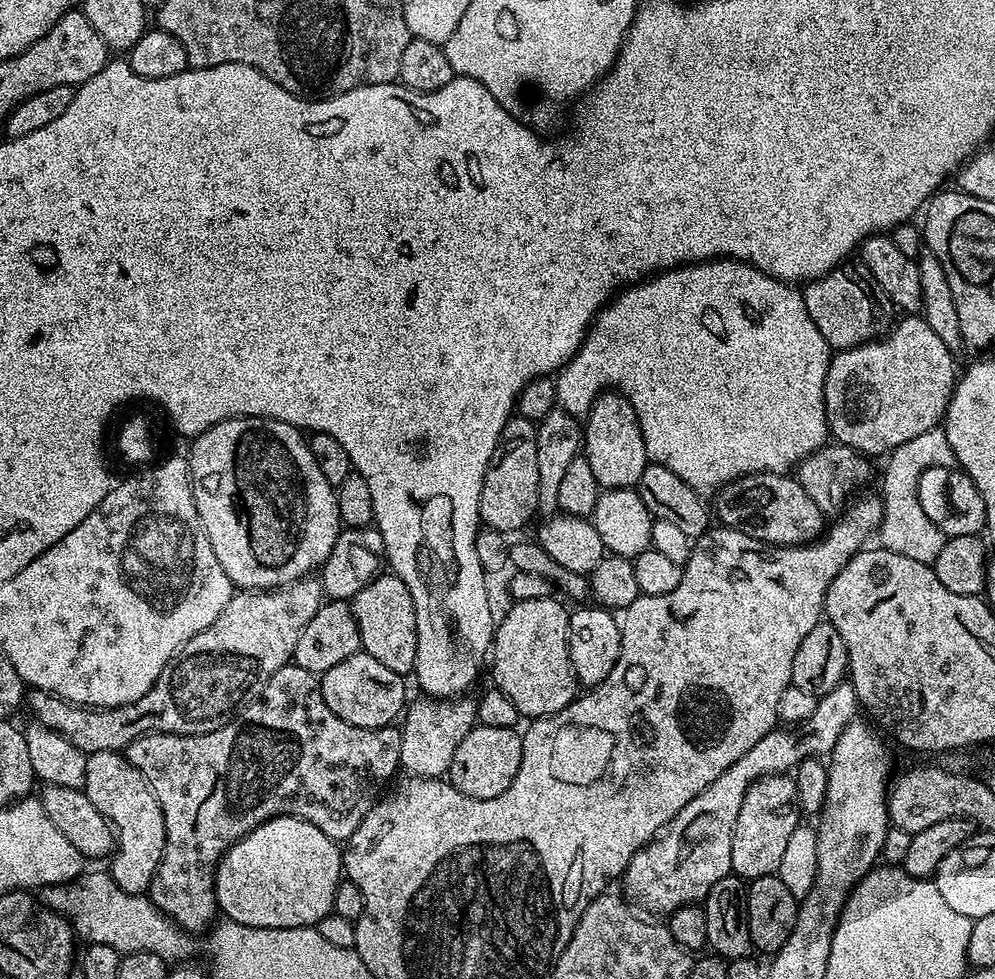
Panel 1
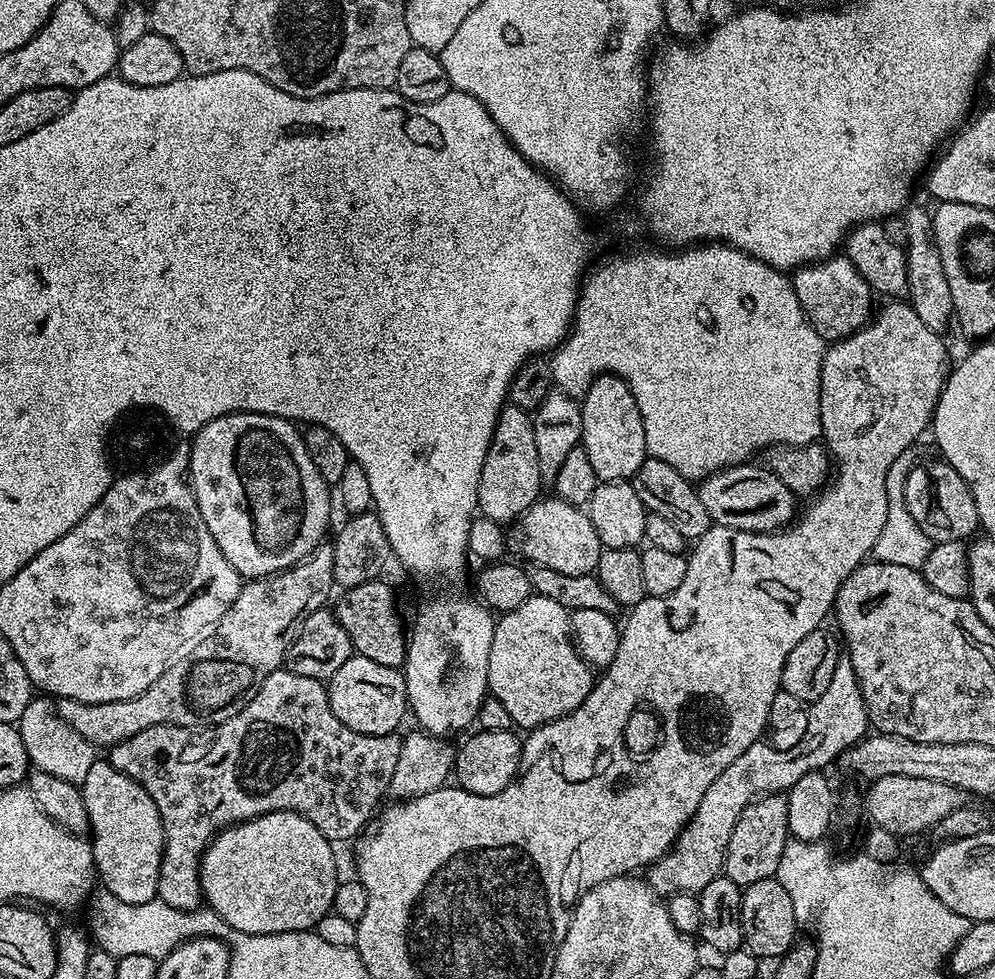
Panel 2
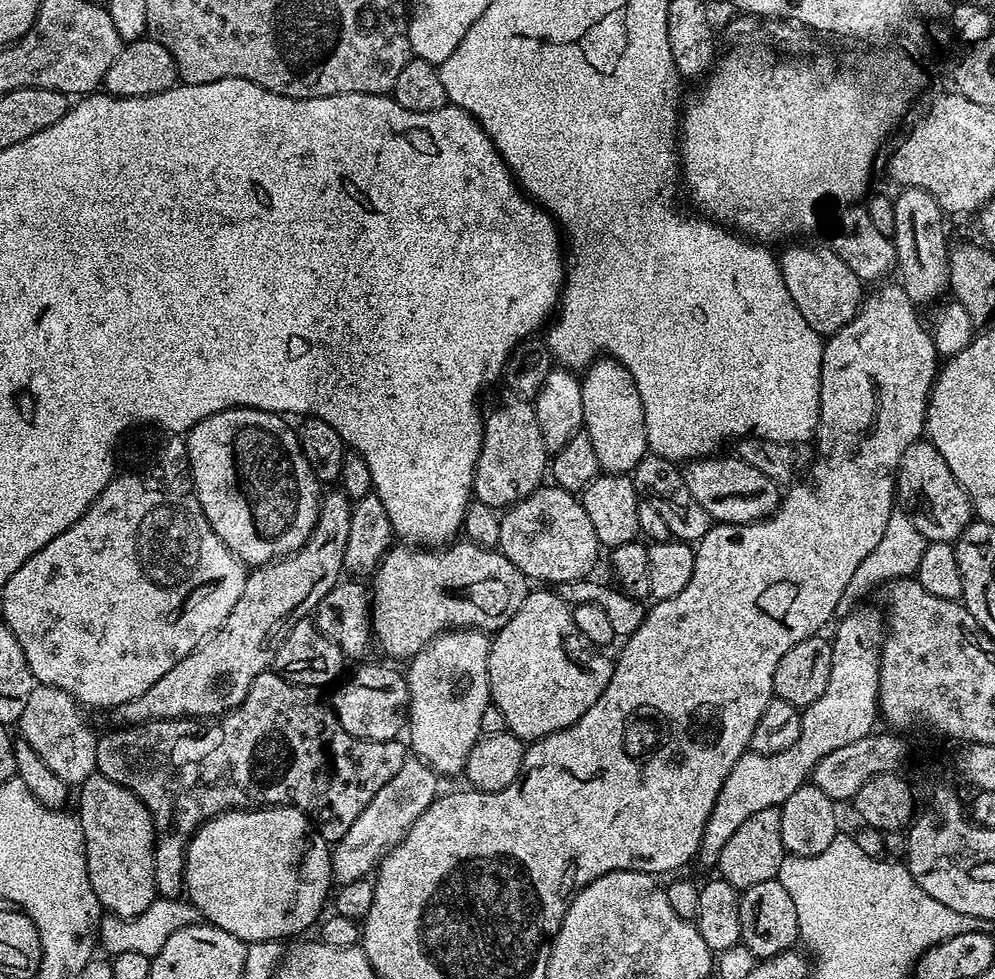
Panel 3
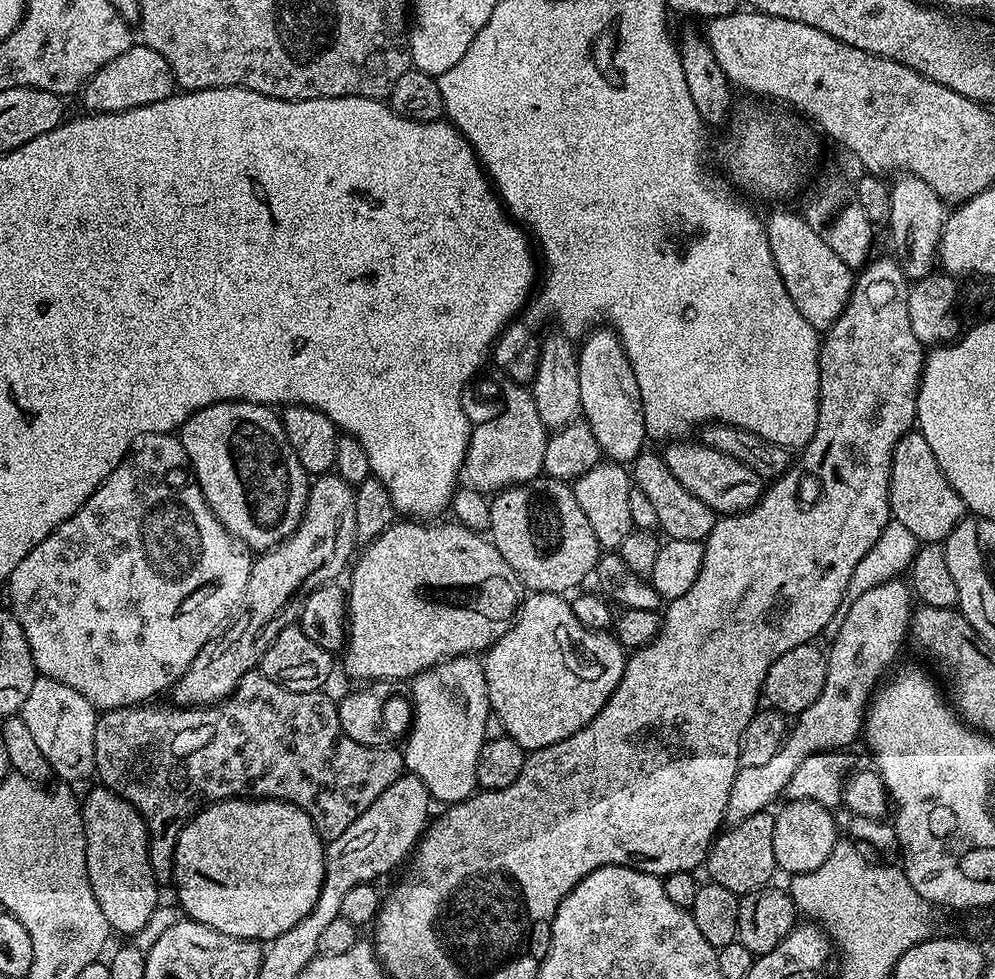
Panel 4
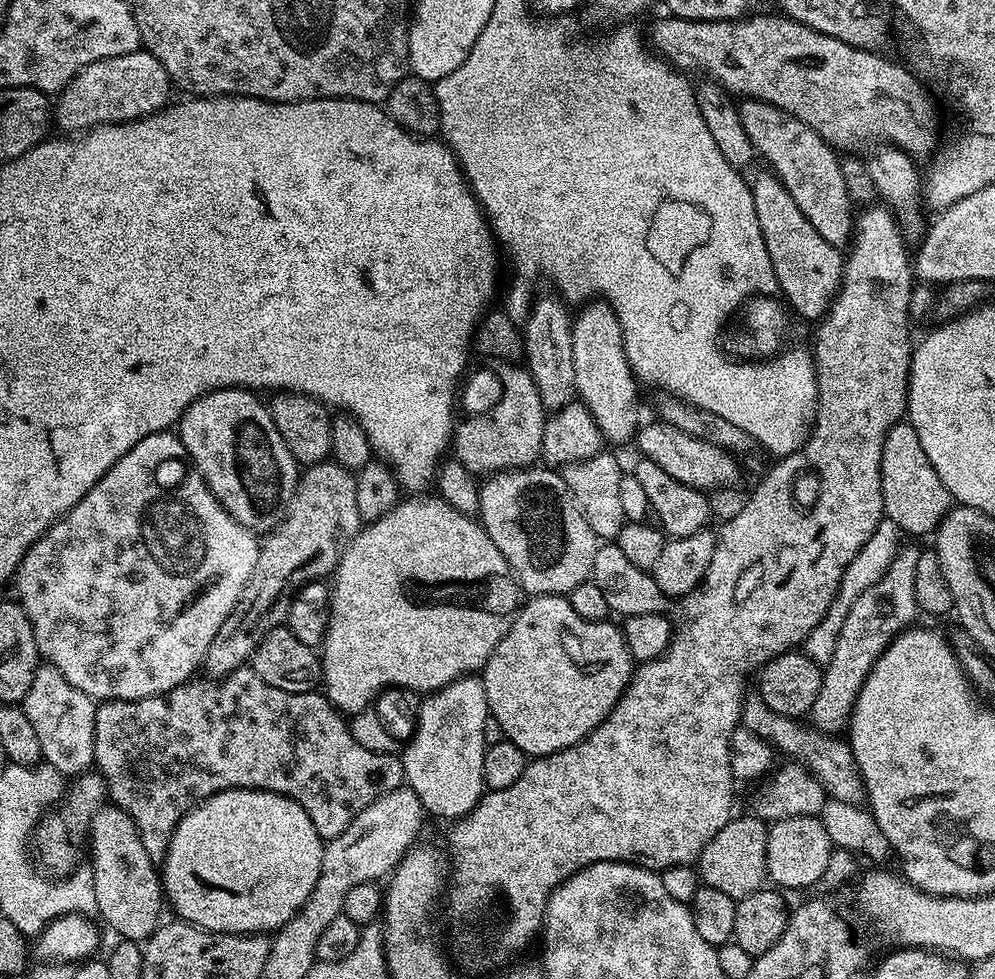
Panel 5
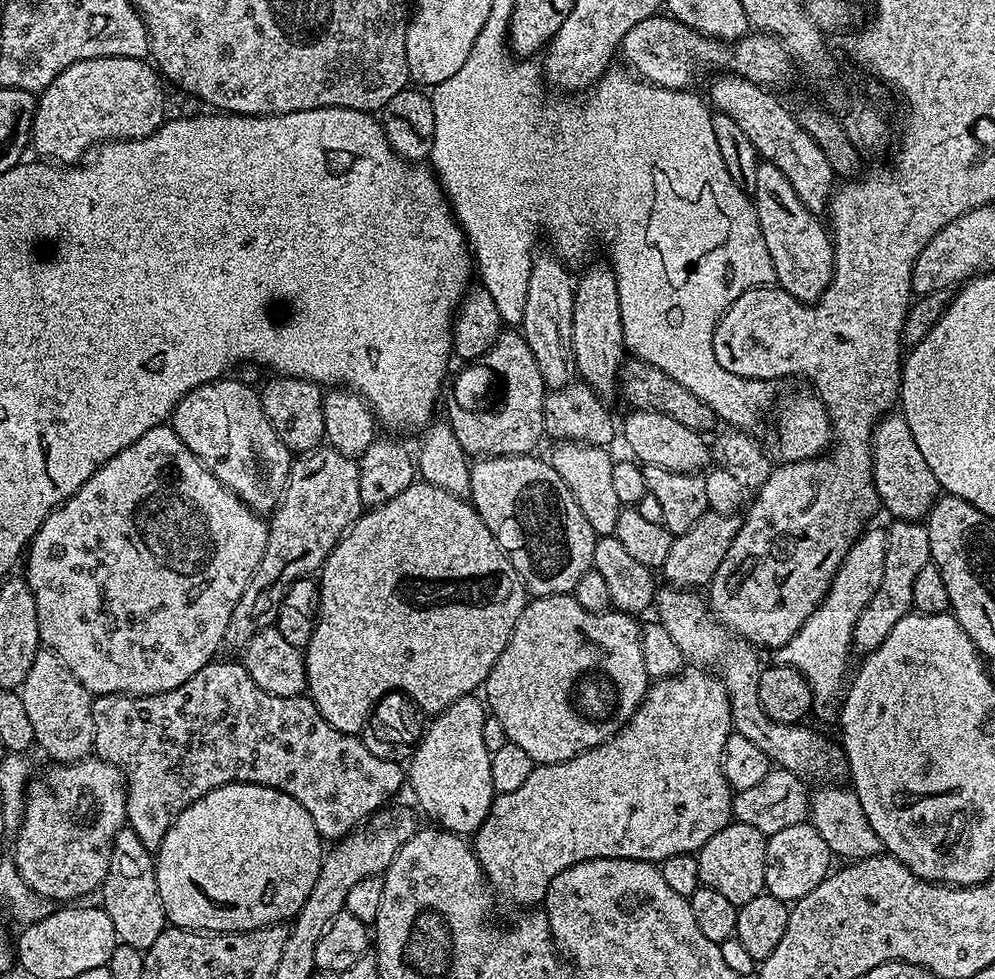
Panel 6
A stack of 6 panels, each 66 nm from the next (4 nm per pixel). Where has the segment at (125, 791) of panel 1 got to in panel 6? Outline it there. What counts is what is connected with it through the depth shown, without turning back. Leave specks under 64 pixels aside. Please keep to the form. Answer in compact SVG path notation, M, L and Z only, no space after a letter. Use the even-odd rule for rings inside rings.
M123 827L112 843L110 866L102 885L103 910L114 924L119 943L146 950L164 932L166 921L162 898L158 898L158 878L153 853L134 834L130 827Z

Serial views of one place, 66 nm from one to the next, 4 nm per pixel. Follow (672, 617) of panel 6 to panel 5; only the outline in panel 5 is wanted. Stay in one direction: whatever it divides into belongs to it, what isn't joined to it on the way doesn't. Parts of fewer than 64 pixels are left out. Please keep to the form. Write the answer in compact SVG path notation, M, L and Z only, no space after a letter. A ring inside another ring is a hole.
M748 694L744 697L744 708L740 712L740 724L746 730L758 734L766 743L771 744L777 753L780 752L791 763L800 765L818 781L831 799L847 804L863 805L866 800L864 779L854 762L854 754L847 739L836 734L819 732L817 728L805 726L799 719L783 716L766 706L759 694Z

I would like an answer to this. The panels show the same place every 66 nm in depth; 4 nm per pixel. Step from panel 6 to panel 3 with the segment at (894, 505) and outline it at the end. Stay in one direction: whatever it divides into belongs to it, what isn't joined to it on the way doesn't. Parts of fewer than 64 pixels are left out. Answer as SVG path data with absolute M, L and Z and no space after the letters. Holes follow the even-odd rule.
M927 438L915 440L906 446L906 454L902 454L898 469L898 496L908 503L908 515L929 542L955 542L974 519L966 490L958 478L954 478L950 466L946 466L946 458L938 454L932 441Z

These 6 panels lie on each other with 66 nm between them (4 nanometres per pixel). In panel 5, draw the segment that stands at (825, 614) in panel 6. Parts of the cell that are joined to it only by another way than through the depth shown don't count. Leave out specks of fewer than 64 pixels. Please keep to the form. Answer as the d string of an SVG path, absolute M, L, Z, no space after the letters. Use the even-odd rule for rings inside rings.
M887 518L881 520L874 530L874 534L870 534L866 546L862 546L862 550L858 550L858 554L854 554L854 562L850 562L850 566L846 566L846 574L842 574L842 582L839 590L836 591L836 597L830 610L824 615L822 622L818 622L818 626L814 626L814 630L804 641L802 648L810 659L815 660L821 666L827 665L828 660L834 654L834 644L838 642L838 630L842 630L842 622L846 622L846 614L850 614L850 606L854 606L854 602L858 599L858 594L862 594L862 590L870 590L870 586L874 586L874 582L878 582L878 578L882 578L882 574L886 574L886 570L890 570L890 562L894 562L901 547L902 533L898 525Z

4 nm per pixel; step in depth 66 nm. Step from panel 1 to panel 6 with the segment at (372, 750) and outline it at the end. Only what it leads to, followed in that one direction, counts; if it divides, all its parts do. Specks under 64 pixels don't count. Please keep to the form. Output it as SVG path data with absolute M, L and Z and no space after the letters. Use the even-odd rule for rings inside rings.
M213 662L202 666L202 670L198 670L198 674L194 674L194 678L190 678L186 682L182 682L182 686L178 686L174 690L166 690L162 694L121 696L119 692L115 692L114 694L95 697L92 702L92 717L94 718L94 738L92 742L95 755L113 764L124 775L126 814L128 815L127 827L132 828L134 834L138 834L142 846L146 846L150 850L162 846L162 838L166 838L166 830L170 830L174 818L178 818L178 814L182 814L182 810L186 810L186 806L190 806L210 790L221 788L227 784L261 784L290 794L290 798L294 798L294 802L298 802L298 806L302 806L302 810L306 810L306 814L310 814L310 818L314 818L314 826L320 837L325 841L332 840L328 842L339 842L348 833L355 832L369 817L379 813L387 805L384 803L400 787L403 789L406 784L406 772L399 763L395 760L378 758L377 755L370 754L370 750L366 750L364 741L359 735L351 736L342 730L334 730L334 726L330 726L330 722L326 722L326 718L322 718L322 714L316 709L314 702L308 699L307 695L301 694L282 698L274 694L266 694L266 690L262 690L262 686L258 686L258 682L254 682L254 678L250 678L250 674L244 669L243 663L240 662L236 662L236 664Z

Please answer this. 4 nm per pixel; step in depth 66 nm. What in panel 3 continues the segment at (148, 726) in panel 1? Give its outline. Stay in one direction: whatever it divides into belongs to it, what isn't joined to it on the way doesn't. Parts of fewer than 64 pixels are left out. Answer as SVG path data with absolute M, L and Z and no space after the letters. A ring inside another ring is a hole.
M339 490L323 497L320 501L320 516L316 519L314 530L310 538L296 552L289 556L281 556L279 560L273 560L271 564L262 564L253 567L245 575L242 586L242 598L230 610L230 618L212 633L203 644L200 644L174 670L162 674L146 694L138 698L130 698L130 702L122 702L117 708L111 709L112 724L127 726L130 724L145 724L151 720L182 720L185 718L219 718L225 712L237 708L246 698L246 694L252 689L254 678L258 674L269 671L272 668L272 660L280 643L284 641L284 635L309 614L315 613L318 602L334 585L340 583L343 566L343 554L346 549L346 540L349 537L351 512L353 505L347 496Z

